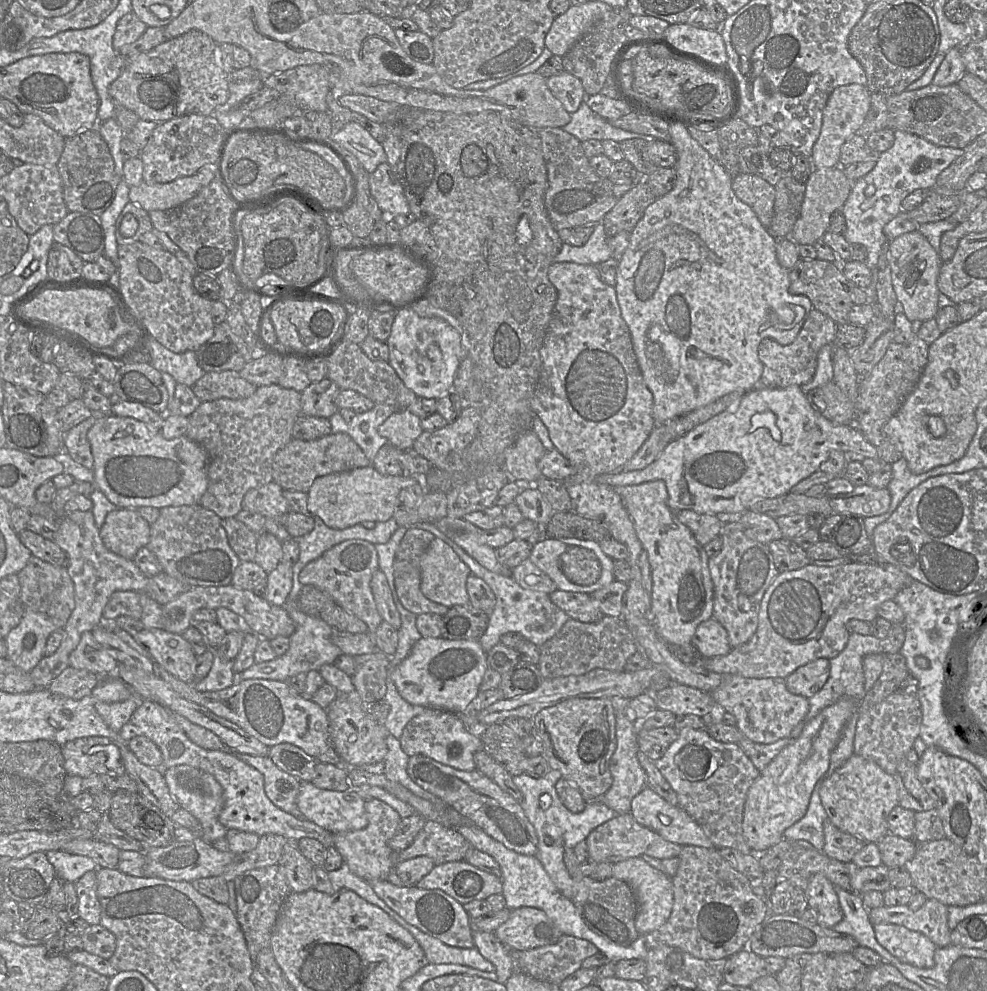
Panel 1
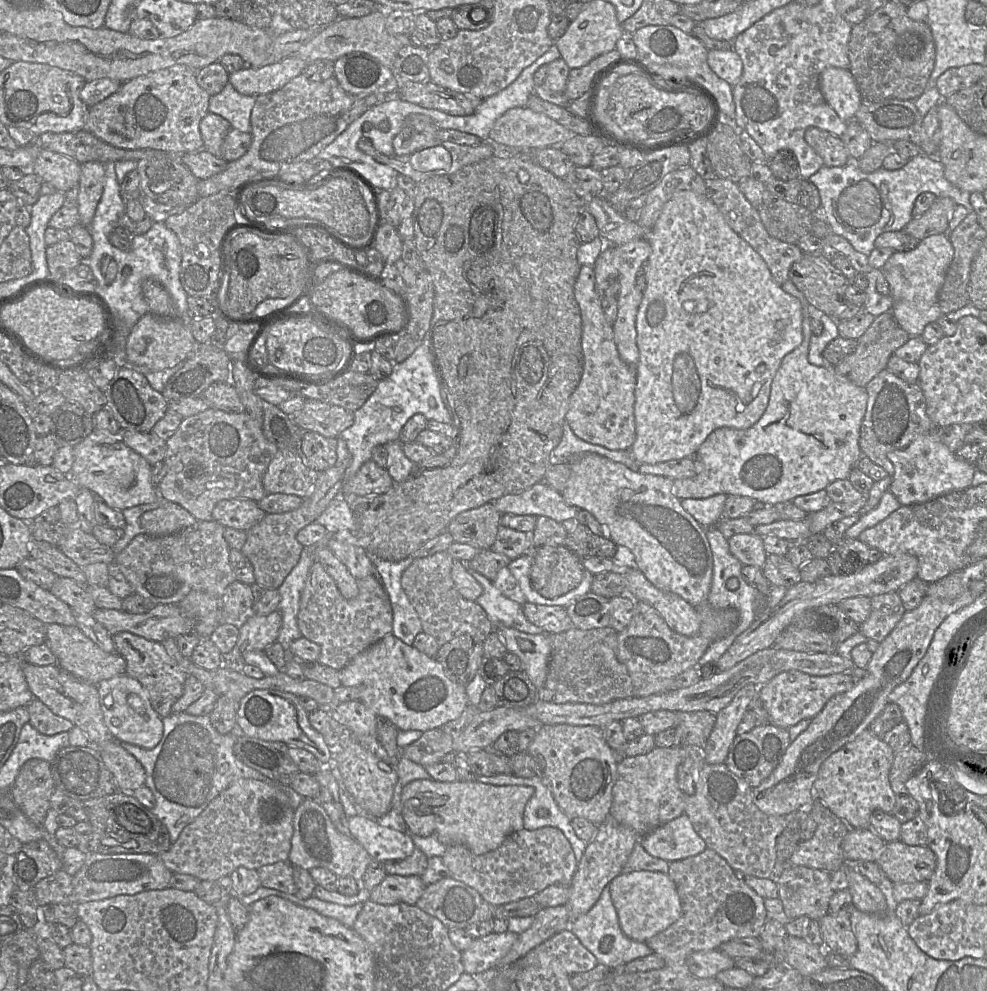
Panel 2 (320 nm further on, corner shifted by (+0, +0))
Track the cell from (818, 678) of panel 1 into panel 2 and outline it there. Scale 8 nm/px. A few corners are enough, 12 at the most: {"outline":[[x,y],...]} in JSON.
{"outline":[[797,670],[759,687],[770,724],[812,720],[857,681],[850,673]]}

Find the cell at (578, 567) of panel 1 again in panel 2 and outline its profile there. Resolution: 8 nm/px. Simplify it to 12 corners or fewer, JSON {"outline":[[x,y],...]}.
{"outline":[[565,545],[532,549],[531,585],[547,599],[576,589],[582,559]]}

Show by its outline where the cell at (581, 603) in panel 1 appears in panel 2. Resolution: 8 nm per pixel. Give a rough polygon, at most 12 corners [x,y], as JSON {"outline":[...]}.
{"outline":[[526,602],[524,615],[546,634],[574,627],[567,609]]}

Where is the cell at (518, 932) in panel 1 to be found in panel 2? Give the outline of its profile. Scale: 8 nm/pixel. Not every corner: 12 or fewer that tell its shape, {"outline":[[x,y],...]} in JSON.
{"outline":[[492,932],[462,951],[464,972],[497,966],[518,939]]}

